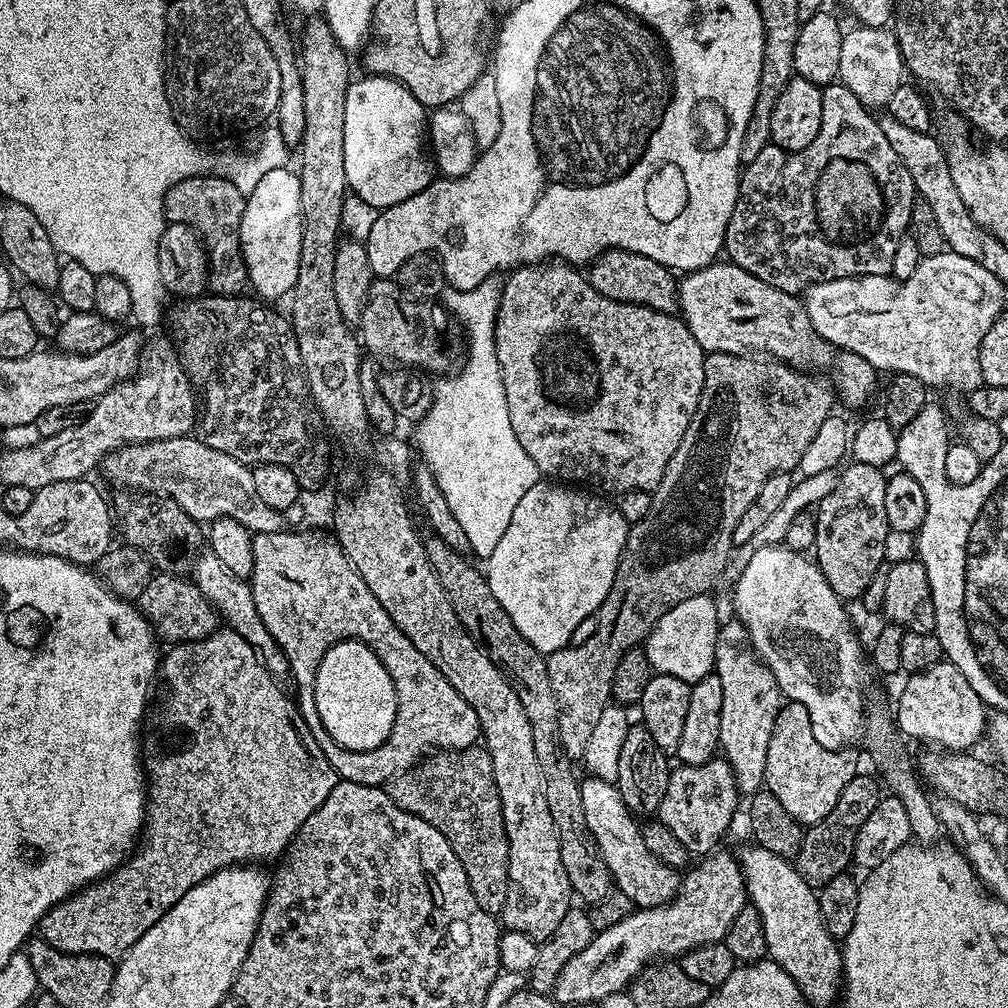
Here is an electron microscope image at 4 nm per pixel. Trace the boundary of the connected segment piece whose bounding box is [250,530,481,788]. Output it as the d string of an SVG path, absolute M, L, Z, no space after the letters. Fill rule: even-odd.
M257 532L252 537L254 570L250 583L254 606L258 606L258 615L262 622L266 622L266 630L270 630L274 642L278 642L278 646L286 654L291 679L296 679L298 687L312 690L325 649L340 640L360 640L377 655L389 671L394 690L397 691L397 717L394 718L389 737L380 746L369 752L349 752L333 742L327 745L328 761L335 768L337 777L340 780L358 782L362 786L379 788L403 772L411 770L429 753L439 749L443 740L448 740L447 747L452 750L473 747L481 739L480 719L478 714L474 714L474 710L470 710L470 702L466 702L466 698L462 698L462 694L458 694L458 690L454 690L454 686L446 682L438 666L434 666L434 662L430 662L430 658L426 658L426 654L422 654L422 650L418 650L418 646L414 646L414 642L410 642L410 638L406 638L406 634L402 634L402 630L394 626L394 618L390 618L390 614L382 610L382 602L378 602L378 598L370 594L370 586L362 582L358 570L348 561L347 554L340 549L335 539L319 540L316 536L303 536L302 532Z

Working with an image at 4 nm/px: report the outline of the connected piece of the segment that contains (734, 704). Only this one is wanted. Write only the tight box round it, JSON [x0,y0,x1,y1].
[714,620,782,794]

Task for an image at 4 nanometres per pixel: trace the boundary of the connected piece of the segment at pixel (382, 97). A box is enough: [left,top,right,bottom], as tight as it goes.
[342,74,434,210]

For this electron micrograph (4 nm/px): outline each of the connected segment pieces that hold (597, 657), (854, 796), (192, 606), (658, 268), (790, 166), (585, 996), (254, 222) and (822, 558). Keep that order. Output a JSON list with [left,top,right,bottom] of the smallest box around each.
[[547,352,834,757],[794,774,882,889],[138,571,218,645],[586,248,678,313],[724,82,917,294],[550,852,749,1006],[238,166,302,302],[814,463,889,602]]

